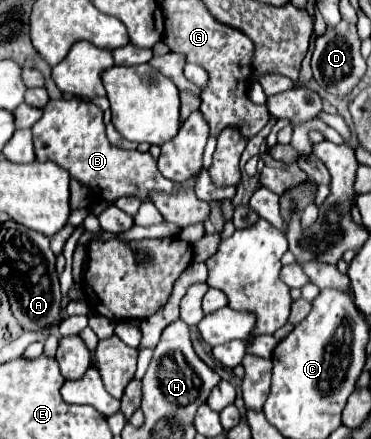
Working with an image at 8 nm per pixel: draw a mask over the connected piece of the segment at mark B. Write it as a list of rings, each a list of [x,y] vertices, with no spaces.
[[[57,99],[43,107],[43,117],[31,127],[37,161],[57,161],[71,179],[77,179],[91,191],[95,201],[115,203],[119,197],[137,197],[151,201],[151,193],[171,193],[173,183],[157,171],[151,153],[127,151],[113,147],[105,137],[103,111],[91,103],[77,99]]]

